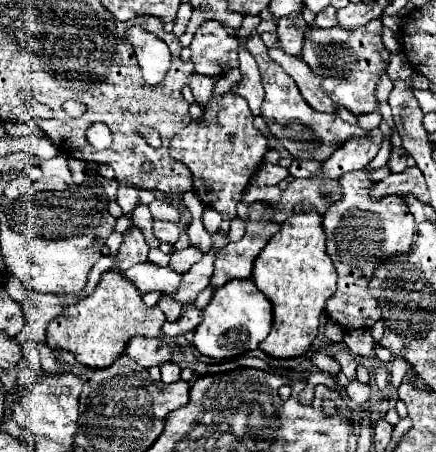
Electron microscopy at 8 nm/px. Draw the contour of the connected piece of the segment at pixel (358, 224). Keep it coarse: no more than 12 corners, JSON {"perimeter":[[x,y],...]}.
{"perimeter":[[365,172],[323,216],[337,292],[325,310],[345,330],[381,320],[369,280],[409,252],[401,196],[369,200]]}

